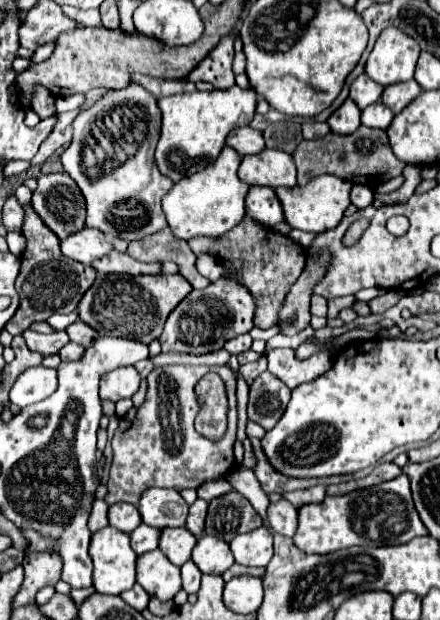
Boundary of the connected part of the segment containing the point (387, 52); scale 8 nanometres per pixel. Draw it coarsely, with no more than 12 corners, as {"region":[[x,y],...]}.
{"region":[[391,26],[379,34],[365,74],[383,86],[413,78],[421,48]]}

